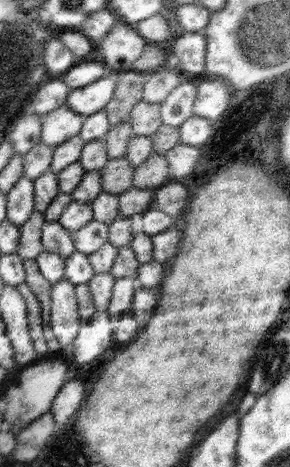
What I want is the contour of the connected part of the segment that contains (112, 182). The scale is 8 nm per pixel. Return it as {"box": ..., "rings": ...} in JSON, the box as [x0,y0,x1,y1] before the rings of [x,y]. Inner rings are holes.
{"box":[99,159,133,196],"rings":[[[108,159],[108,162],[99,170],[101,174],[101,188],[103,192],[119,196],[126,190],[133,188],[133,167],[128,159]]]}

